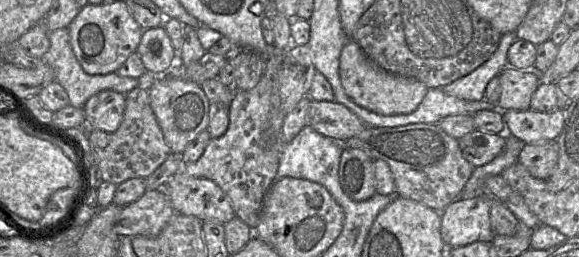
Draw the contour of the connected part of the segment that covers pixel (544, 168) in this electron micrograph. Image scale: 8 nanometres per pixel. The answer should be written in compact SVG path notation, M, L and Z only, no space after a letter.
M556 141L525 143L518 160L536 178L547 179L558 163L558 146Z

